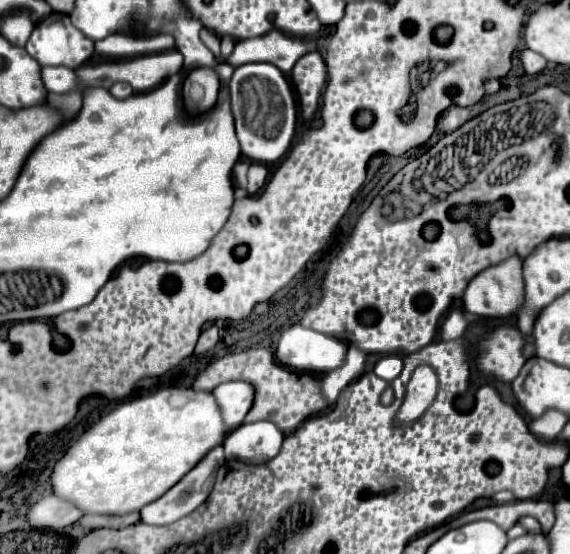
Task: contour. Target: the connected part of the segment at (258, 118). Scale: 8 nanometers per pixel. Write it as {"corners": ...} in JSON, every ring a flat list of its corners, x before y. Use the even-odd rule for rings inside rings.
{"corners":[[272,63,240,65,232,75,230,95,242,155,254,163,278,161,288,151,296,131,296,103,284,73]]}

